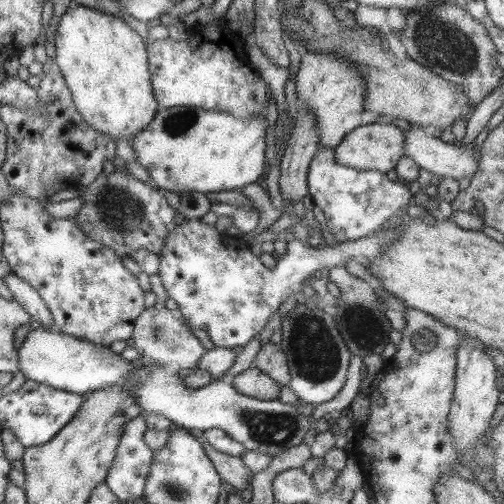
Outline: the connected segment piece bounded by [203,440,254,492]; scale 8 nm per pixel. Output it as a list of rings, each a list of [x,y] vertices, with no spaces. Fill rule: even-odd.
[[[206,440],[203,447],[224,483],[228,483],[241,492],[251,486],[254,473],[246,468],[242,457],[220,452],[218,449],[212,448]]]

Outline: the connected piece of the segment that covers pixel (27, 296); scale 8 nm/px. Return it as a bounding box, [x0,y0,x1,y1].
[3,273,55,330]

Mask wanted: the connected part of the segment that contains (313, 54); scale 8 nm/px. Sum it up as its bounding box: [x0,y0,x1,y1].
[295,51,366,148]

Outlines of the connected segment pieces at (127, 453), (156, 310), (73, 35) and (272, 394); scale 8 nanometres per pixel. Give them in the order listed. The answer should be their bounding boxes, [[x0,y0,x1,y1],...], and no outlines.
[[105,415,154,502],[133,302,207,370],[55,5,160,139],[229,366,280,400]]

